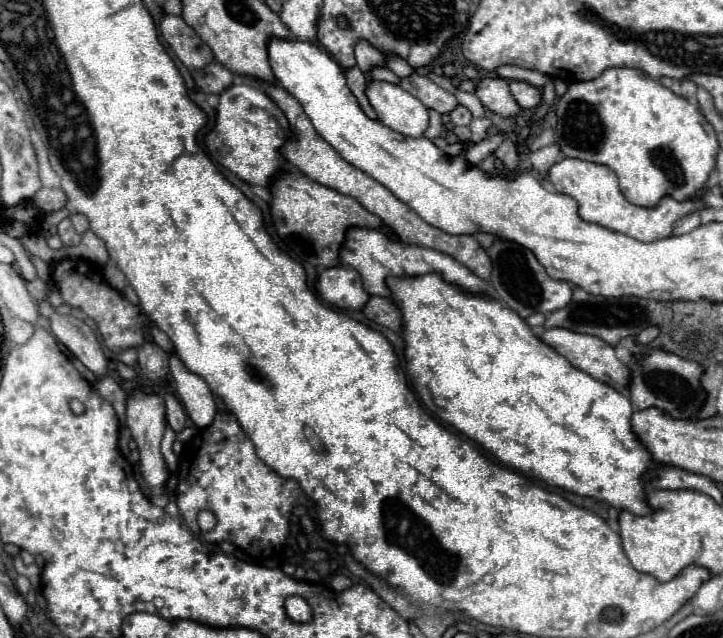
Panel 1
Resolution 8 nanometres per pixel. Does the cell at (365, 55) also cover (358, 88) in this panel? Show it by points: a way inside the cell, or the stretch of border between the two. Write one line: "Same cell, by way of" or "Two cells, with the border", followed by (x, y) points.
Two cells, with the border (357, 66), (358, 68), (360, 68), (360, 70), (362, 70), (362, 72), (364, 72), (364, 74), (367, 74), (368, 78), (370, 78)

